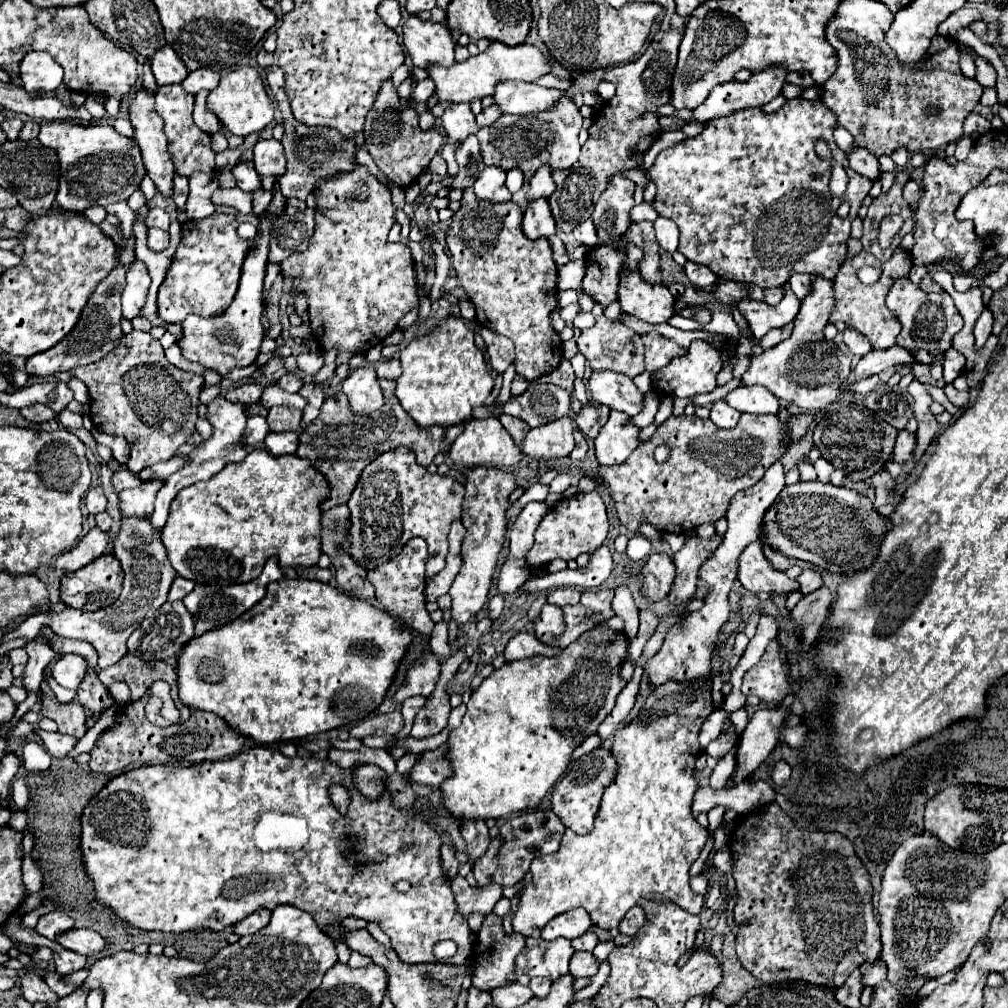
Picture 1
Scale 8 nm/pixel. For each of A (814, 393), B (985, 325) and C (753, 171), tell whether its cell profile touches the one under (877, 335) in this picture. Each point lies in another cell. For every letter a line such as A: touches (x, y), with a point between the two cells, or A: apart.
A: touches (834, 300)
B: apart
C: touches (839, 268)

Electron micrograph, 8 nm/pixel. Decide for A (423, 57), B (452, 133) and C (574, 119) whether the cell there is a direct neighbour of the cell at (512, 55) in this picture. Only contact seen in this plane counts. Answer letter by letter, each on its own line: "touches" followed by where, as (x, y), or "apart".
A: touches (441, 65)
B: touches (460, 102)
C: apart

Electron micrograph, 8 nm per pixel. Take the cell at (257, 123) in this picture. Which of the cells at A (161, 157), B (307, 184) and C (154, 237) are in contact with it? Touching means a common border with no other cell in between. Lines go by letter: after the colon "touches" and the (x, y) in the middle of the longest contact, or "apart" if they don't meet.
A: apart
B: touches (269, 93)
C: apart

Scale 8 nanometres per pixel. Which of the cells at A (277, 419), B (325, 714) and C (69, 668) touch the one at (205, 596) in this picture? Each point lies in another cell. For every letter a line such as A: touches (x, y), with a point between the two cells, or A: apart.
A: apart
B: touches (243, 612)
C: apart

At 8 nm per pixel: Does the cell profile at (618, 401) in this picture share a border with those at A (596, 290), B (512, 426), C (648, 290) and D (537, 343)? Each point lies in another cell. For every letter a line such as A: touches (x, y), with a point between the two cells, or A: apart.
A: apart
B: apart
C: apart
D: apart

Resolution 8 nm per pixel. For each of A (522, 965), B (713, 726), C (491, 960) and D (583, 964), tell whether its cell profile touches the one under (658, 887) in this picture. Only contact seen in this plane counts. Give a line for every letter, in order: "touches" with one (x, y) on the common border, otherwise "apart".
A: touches (532, 937)
B: touches (700, 729)
C: touches (519, 934)
D: apart

